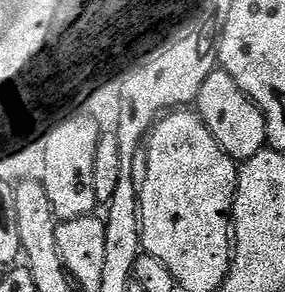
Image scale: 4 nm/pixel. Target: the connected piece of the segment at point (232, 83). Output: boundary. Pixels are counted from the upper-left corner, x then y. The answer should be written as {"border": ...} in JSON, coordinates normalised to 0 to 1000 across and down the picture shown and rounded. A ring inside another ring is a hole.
{"border":[[[754,233],[730,274],[702,288],[688,387],[730,452],[744,452],[744,479],[758,479],[758,493],[772,493],[782,521],[825,555],[856,558],[898,534],[898,521],[937,510],[933,414],[912,370],[849,312],[828,274],[800,260],[793,240]]]}

